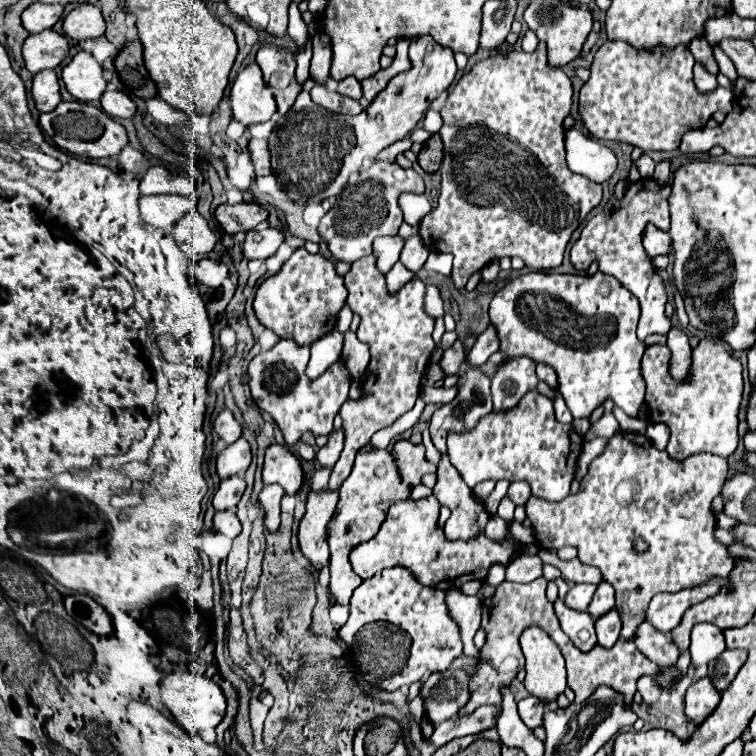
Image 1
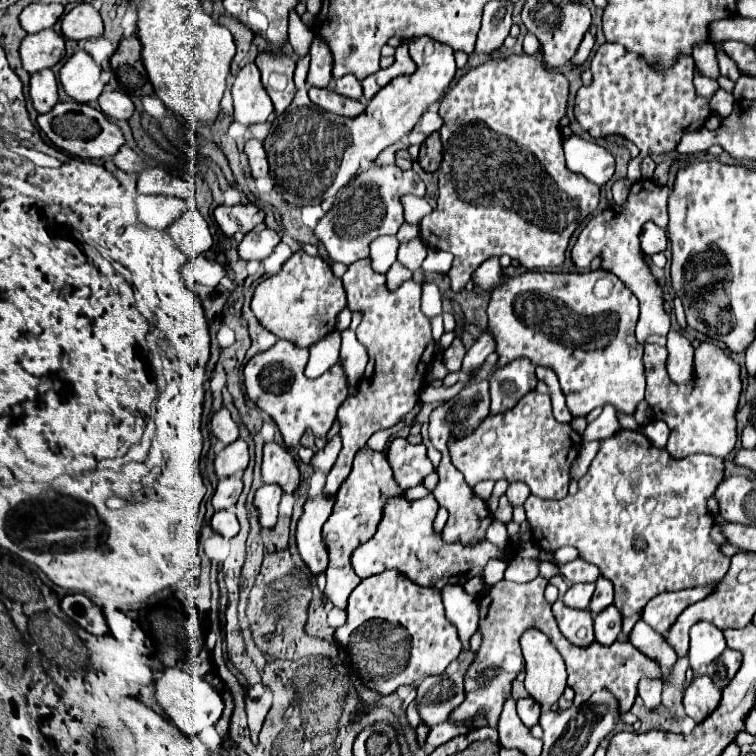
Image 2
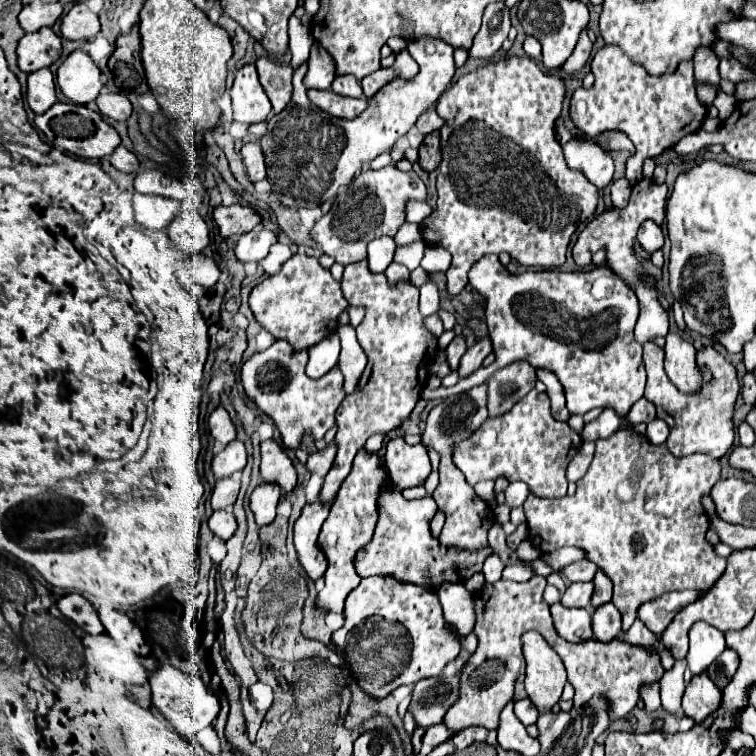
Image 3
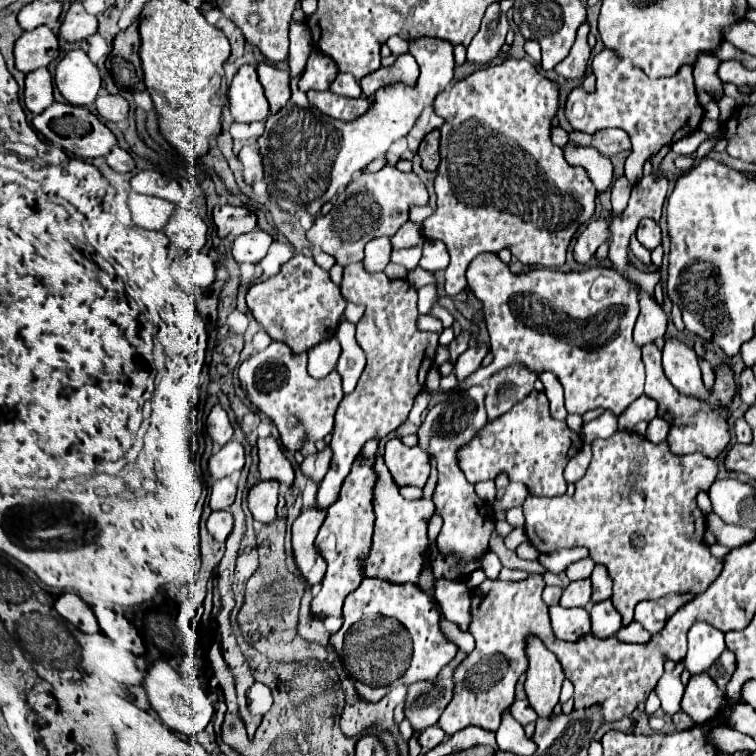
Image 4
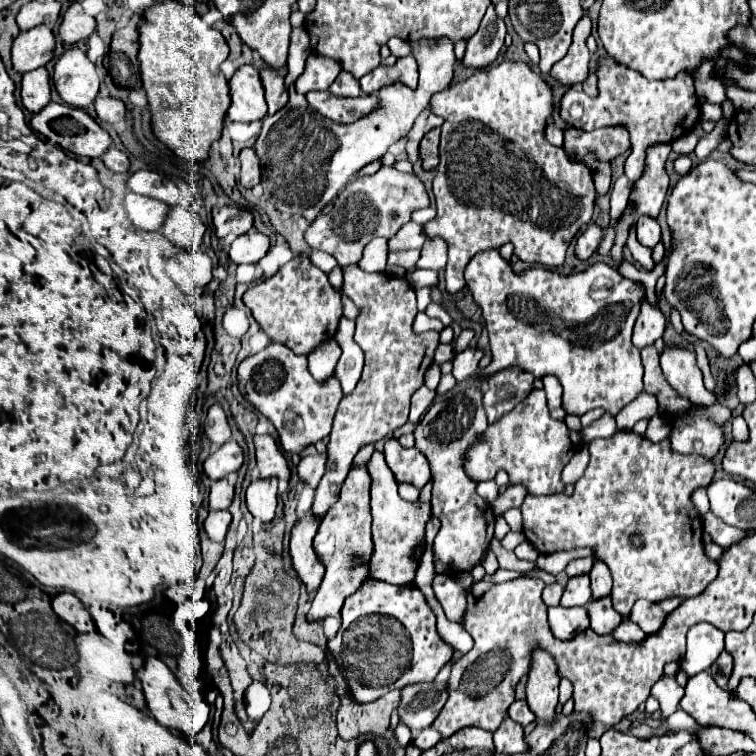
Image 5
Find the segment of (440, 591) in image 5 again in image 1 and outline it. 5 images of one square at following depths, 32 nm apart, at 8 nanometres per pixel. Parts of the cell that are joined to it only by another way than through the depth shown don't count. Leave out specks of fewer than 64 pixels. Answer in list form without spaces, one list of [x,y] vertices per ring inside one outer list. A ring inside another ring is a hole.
[[[448,588],[446,590],[446,606],[450,618],[458,624],[460,636],[464,642],[464,654],[478,658],[478,648],[474,648],[472,638],[476,630],[480,628],[480,598],[478,596],[466,596],[460,588]]]

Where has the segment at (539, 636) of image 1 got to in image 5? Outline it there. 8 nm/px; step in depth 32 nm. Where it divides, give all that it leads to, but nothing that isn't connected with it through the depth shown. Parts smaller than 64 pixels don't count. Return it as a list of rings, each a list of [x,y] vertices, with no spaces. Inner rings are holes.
[[[534,650],[532,670],[526,684],[526,700],[536,718],[542,718],[548,724],[556,720],[558,682],[560,678],[556,676],[556,664],[552,656],[542,650]]]

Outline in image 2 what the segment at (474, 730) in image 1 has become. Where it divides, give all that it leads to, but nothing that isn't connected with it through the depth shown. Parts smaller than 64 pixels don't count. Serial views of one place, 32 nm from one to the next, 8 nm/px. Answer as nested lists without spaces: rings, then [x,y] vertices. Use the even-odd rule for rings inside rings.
[[[480,720],[480,724],[470,724],[470,726],[454,726],[454,724],[448,724],[448,722],[442,722],[438,726],[432,726],[430,732],[428,732],[428,738],[426,738],[426,748],[436,748],[448,740],[452,740],[454,736],[458,734],[466,734],[468,730],[476,728],[476,726],[484,726],[484,720]]]

